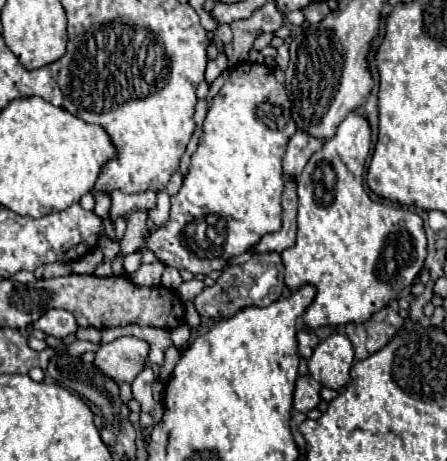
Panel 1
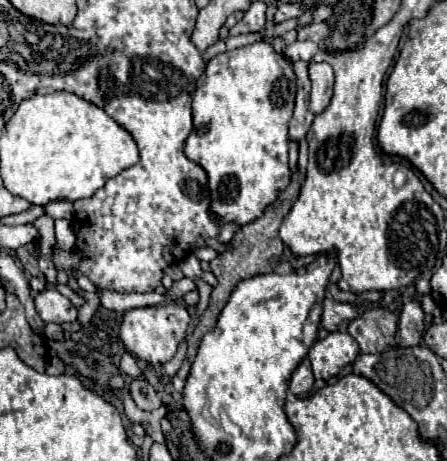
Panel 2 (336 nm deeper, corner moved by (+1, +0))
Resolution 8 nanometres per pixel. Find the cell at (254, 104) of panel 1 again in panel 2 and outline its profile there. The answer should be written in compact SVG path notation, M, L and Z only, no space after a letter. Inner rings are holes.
M256 42L252 46L244 46L244 48L236 48L224 54L218 54L216 58L212 58L206 66L206 84L196 88L194 92L194 102L192 102L192 116L194 116L194 132L188 136L186 146L184 146L184 154L188 160L200 164L204 168L204 172L208 174L208 190L210 190L210 212L214 214L214 220L218 220L218 224L222 222L234 222L238 226L244 226L256 218L262 216L264 208L278 198L278 194L290 184L290 168L288 168L288 122L292 118L294 112L294 96L296 96L296 76L292 70L292 64L282 56L276 54L274 48L270 46L270 42ZM220 202L230 204L226 206L228 212L224 218L220 218Z

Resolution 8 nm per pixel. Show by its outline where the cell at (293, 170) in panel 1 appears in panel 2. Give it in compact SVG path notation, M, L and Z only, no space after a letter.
M312 64L308 68L310 80L312 80L312 92L310 92L310 104L308 110L312 114L324 112L332 100L332 86L334 86L334 70L330 64Z

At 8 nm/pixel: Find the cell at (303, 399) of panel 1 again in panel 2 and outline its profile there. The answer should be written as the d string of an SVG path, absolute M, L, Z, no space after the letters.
M304 358L300 362L300 366L296 368L296 372L292 374L292 380L290 380L290 392L294 396L304 396L312 390L314 386L314 376L312 376L312 370L310 370L310 362Z

